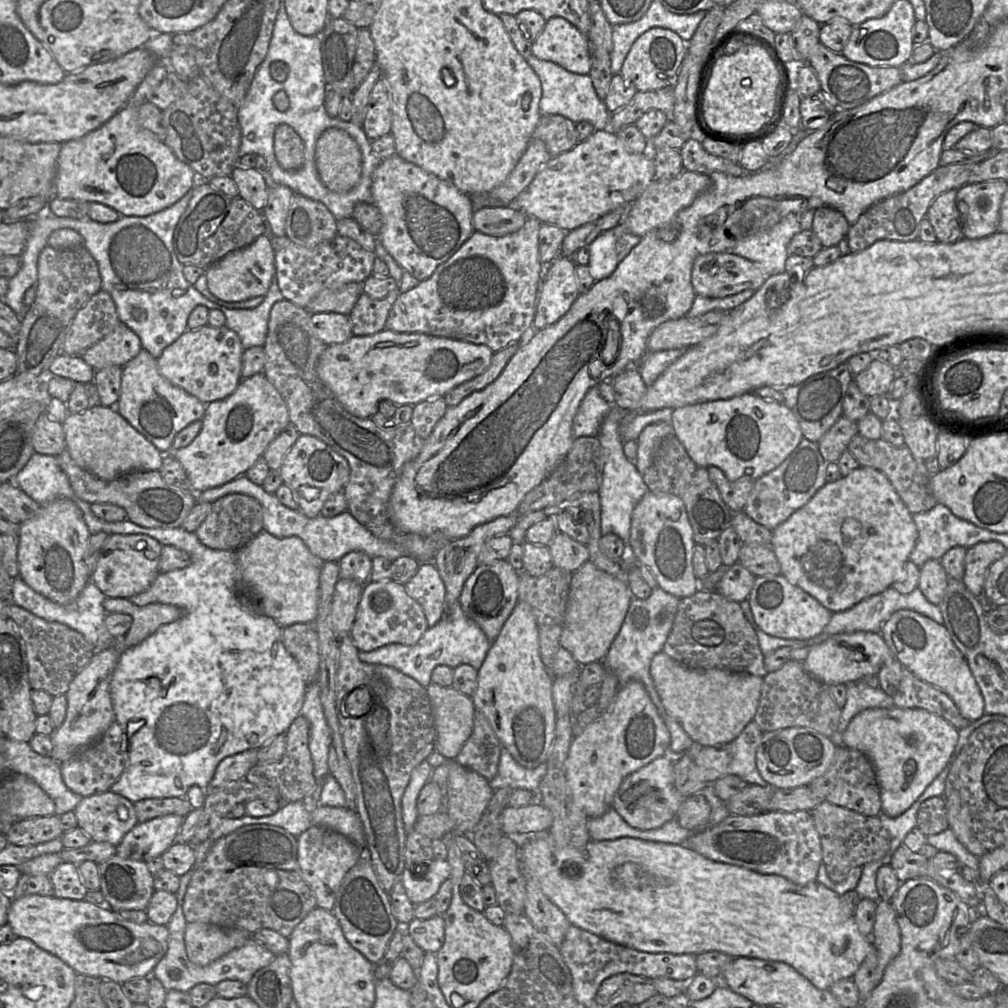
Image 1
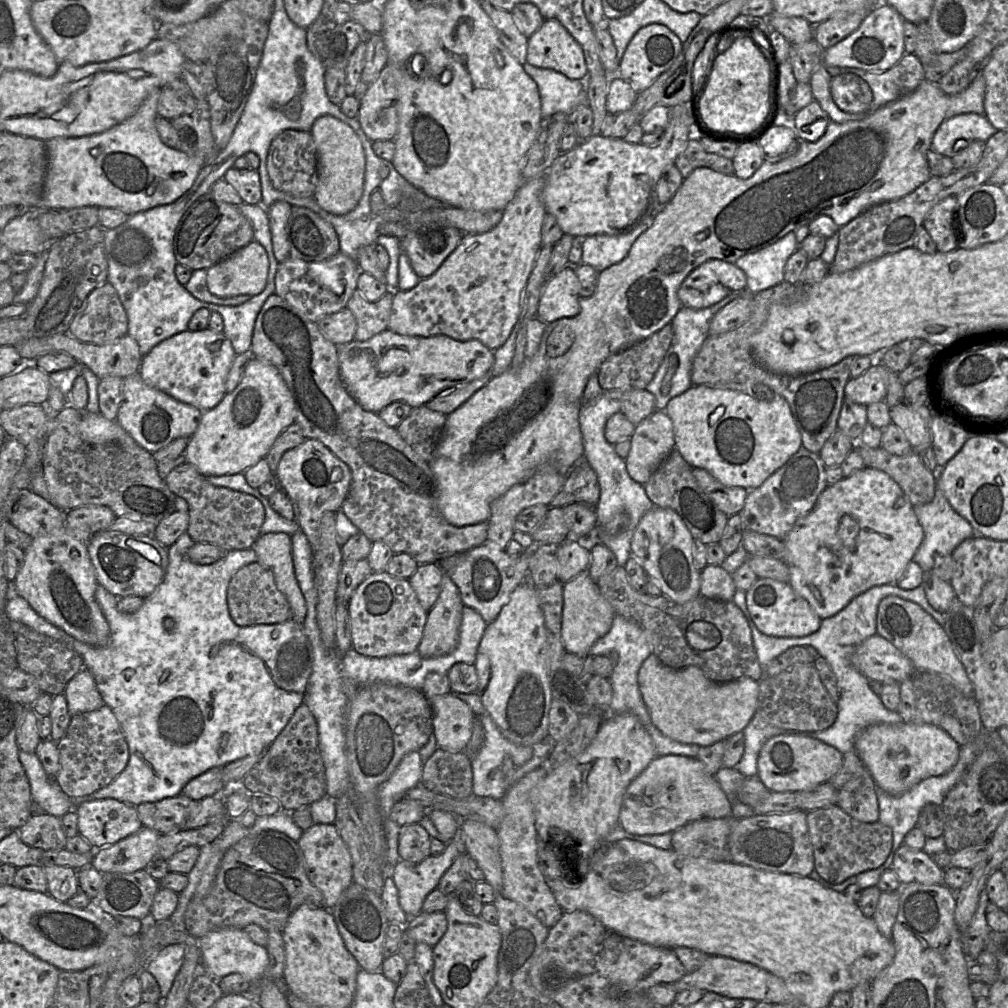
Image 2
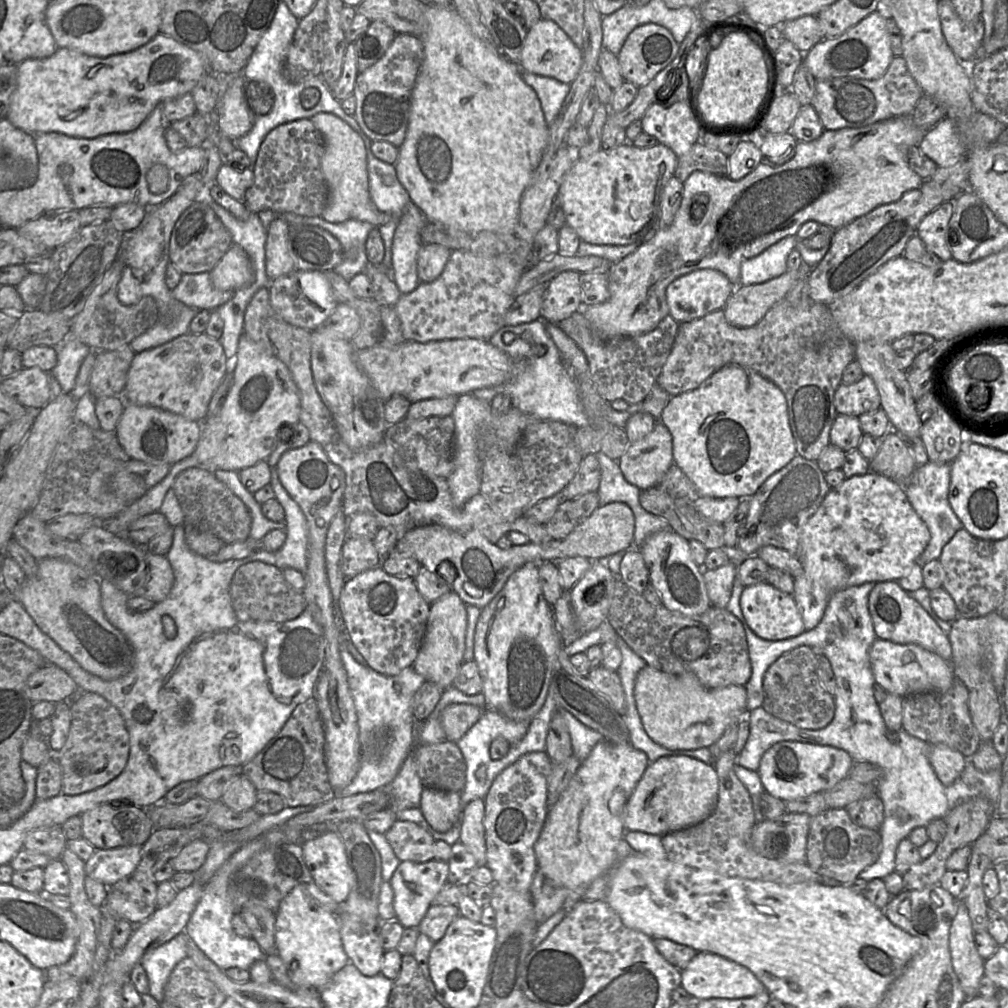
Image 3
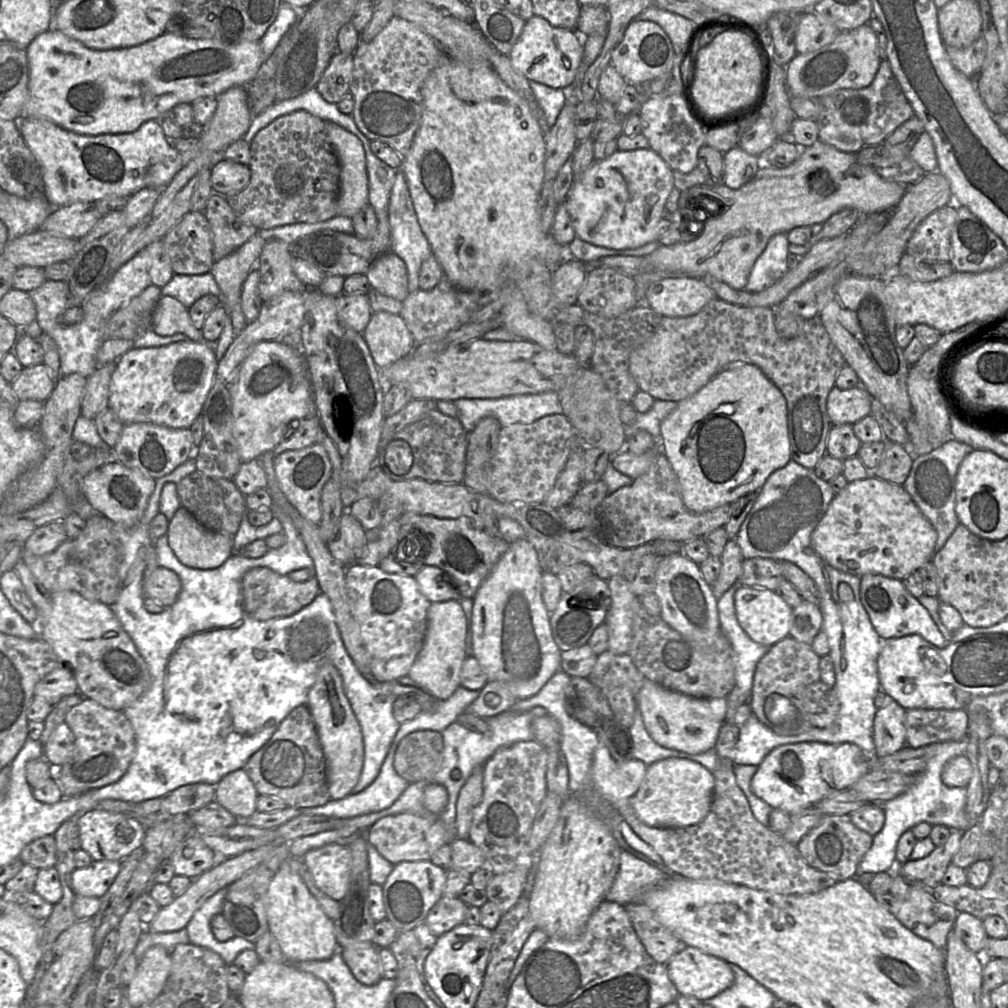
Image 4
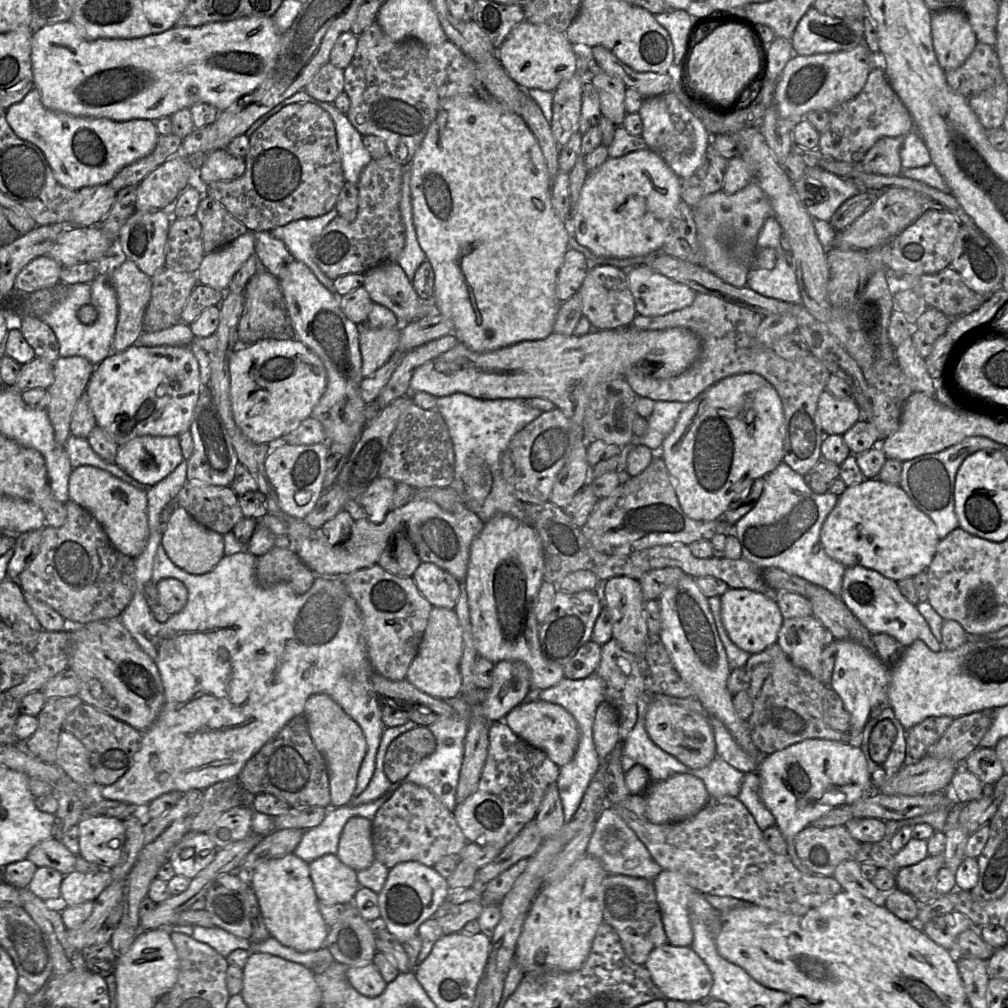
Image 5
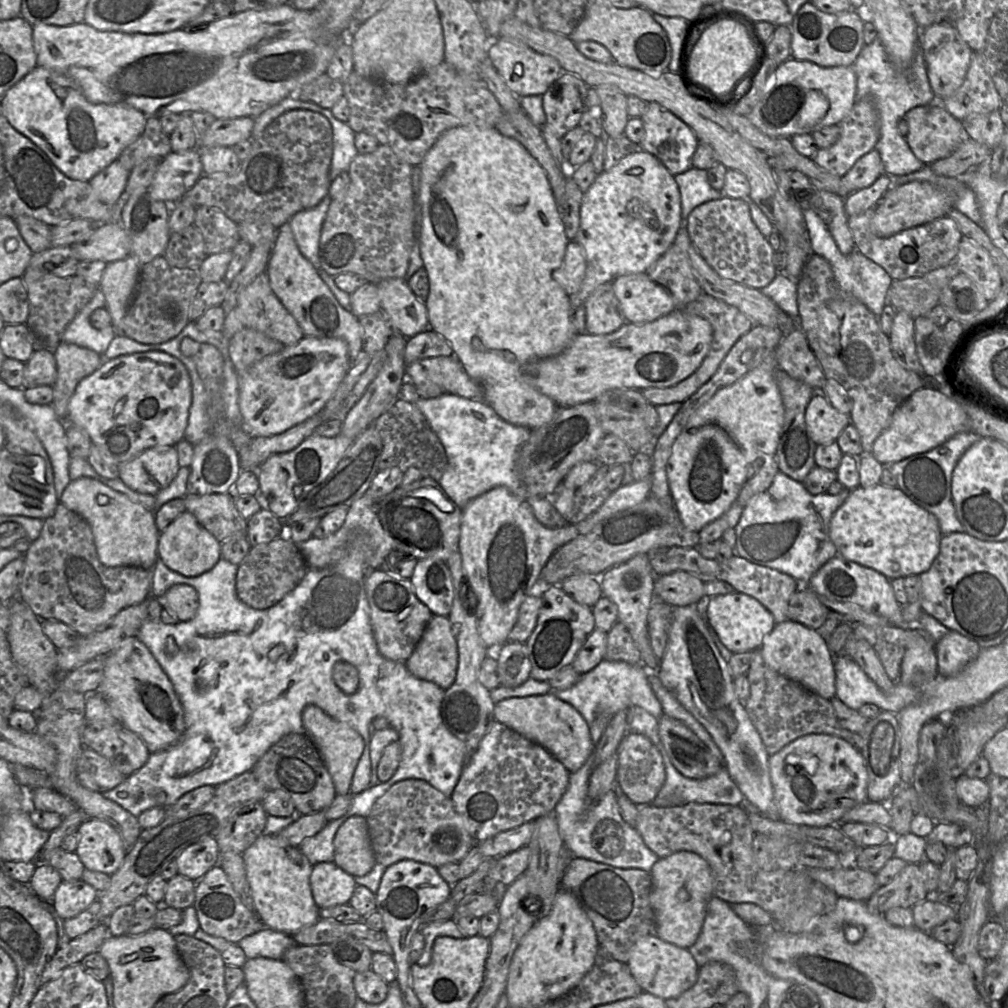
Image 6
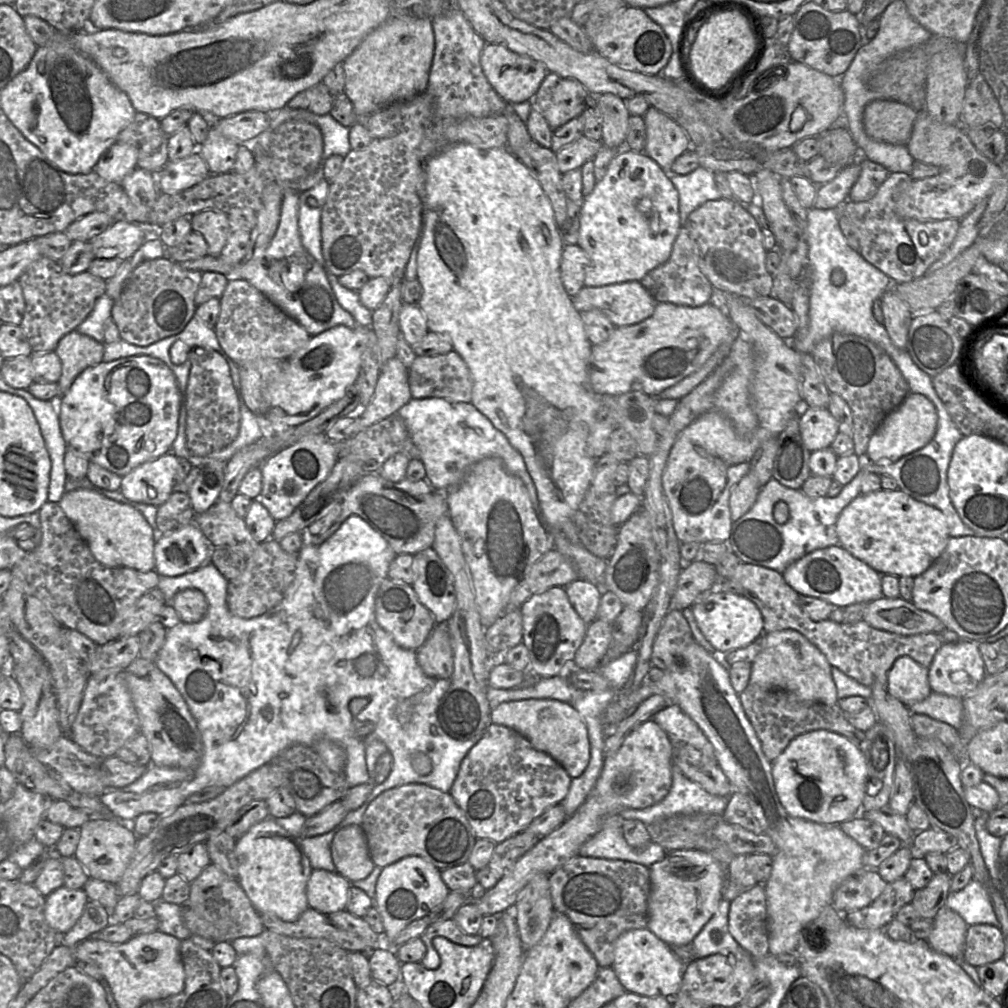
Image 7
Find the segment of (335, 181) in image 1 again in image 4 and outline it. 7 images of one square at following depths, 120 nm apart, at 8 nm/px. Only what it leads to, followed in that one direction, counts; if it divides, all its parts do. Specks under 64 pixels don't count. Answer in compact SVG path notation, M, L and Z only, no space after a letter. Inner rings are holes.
M326 121L326 131L341 165L338 215L352 218L369 205L365 150L359 138Z

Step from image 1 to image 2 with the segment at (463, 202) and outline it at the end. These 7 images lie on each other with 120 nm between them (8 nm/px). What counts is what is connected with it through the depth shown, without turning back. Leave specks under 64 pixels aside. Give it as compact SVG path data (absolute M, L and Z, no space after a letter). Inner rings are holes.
M442 222L417 223L400 240L401 252L409 257L417 276L425 279L437 271L464 234Z

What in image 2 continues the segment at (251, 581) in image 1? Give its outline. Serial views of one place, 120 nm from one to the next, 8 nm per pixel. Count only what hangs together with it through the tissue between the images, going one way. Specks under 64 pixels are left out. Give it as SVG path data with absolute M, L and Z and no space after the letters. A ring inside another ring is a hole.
M281 532L261 534L251 549L258 557L259 561L257 562L271 571L277 588L283 593L289 603L292 611L291 619L303 623L307 613L307 606L295 576L291 536Z

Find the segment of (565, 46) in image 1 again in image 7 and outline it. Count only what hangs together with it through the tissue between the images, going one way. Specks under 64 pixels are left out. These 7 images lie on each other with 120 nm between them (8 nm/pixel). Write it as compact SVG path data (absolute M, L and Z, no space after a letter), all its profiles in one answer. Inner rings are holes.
M486 44L480 56L484 75L497 94L508 104L533 101L542 81L550 72L546 65L528 56L519 55L498 44Z

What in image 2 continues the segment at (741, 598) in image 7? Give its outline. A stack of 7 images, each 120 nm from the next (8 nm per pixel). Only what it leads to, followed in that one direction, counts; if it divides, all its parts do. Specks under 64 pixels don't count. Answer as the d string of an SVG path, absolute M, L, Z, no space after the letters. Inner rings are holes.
M758 578L745 592L746 605L757 629L768 636L805 637L816 632L821 619L809 603L791 588L786 582L771 578Z

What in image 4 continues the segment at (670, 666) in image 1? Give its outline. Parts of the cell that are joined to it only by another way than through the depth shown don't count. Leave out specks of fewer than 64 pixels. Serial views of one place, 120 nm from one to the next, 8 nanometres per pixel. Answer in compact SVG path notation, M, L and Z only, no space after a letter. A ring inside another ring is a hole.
M643 679L638 704L649 736L660 746L688 754L704 753L715 747L720 728L725 722L725 698L695 698L666 689Z

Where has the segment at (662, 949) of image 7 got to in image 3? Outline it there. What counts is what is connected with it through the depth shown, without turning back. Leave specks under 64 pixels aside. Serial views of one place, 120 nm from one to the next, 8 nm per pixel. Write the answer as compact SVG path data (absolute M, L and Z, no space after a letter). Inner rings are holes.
M697 953L681 971L681 986L698 1000L738 999L755 996L765 991L761 981L746 967L712 953Z

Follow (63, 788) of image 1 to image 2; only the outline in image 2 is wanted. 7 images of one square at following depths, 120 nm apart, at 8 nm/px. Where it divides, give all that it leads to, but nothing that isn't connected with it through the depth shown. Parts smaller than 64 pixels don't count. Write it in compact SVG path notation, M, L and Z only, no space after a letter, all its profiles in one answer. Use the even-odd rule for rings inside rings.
M19 751L19 760L30 784L35 811L61 817L74 808L73 799L65 794L44 770L35 753Z

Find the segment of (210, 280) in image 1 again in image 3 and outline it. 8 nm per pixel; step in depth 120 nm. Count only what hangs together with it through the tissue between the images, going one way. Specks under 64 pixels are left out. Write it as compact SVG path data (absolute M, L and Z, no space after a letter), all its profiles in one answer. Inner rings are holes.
M232 245L209 273L212 285L222 291L236 291L254 281L250 258L239 245Z

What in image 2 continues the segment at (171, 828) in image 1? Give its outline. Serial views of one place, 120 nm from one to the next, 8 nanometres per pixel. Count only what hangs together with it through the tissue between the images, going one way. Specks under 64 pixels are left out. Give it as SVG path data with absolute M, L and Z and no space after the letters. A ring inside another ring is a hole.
M148 827L116 843L93 848L91 866L101 873L133 873L143 870L155 858L160 833Z

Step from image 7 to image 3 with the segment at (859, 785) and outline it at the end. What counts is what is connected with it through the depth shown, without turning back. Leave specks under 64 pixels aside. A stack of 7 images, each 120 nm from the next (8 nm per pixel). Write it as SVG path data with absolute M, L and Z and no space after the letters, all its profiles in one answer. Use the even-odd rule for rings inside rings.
M783 741L768 749L757 770L766 792L784 802L823 793L847 778L853 759L844 750L829 745Z

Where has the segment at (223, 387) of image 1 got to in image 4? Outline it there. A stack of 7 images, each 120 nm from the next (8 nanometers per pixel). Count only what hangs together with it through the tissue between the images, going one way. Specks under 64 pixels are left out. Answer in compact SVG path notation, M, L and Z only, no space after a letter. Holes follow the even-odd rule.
M186 339L159 347L131 348L116 361L108 408L124 425L147 422L173 429L189 428L201 413L218 362L214 347L205 341Z

